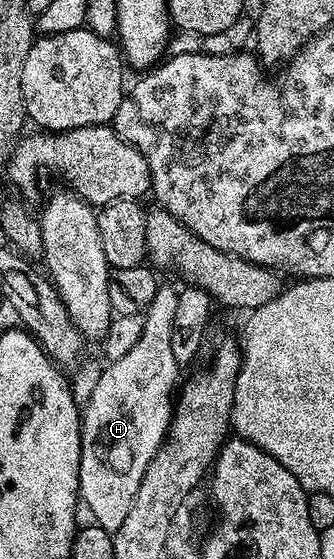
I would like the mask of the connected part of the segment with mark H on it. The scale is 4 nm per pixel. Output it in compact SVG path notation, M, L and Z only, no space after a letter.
M158 287L151 306L143 315L143 334L123 358L112 361L101 373L98 385L90 400L83 404L81 418L81 457L79 458L79 478L77 486L80 499L89 507L93 515L92 523L114 534L126 521L130 513L140 483L147 472L148 464L166 440L169 425L174 416L175 390L179 365L175 362L175 350L171 350L171 334L175 330L175 308L178 289Z

